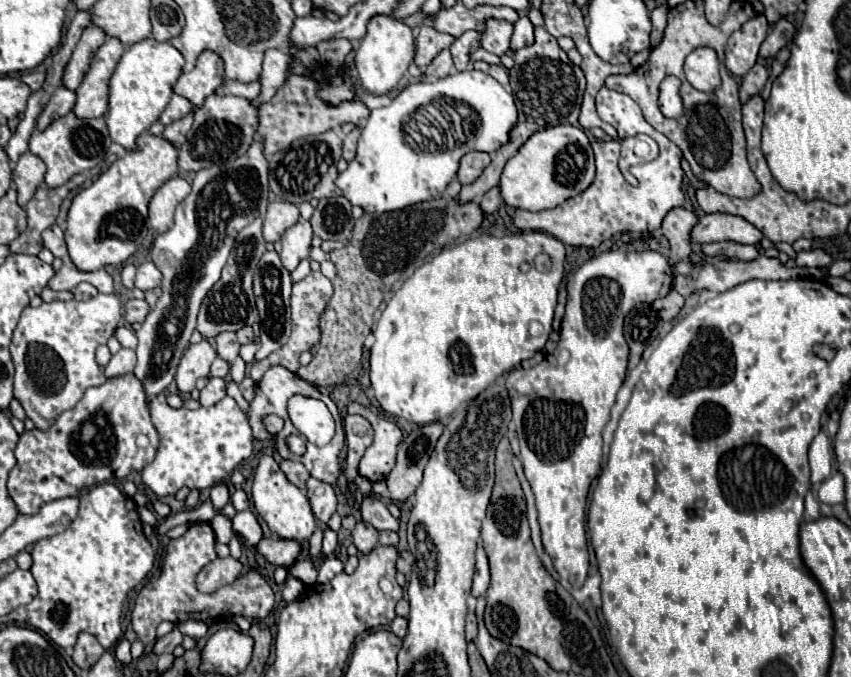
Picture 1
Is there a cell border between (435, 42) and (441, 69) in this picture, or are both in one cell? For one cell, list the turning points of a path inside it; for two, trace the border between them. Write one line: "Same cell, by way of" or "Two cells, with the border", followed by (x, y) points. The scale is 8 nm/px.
Two cells, with the border (430, 64), (434, 60), (434, 57), (436, 57), (436, 55), (440, 53), (440, 51), (443, 51), (444, 49), (449, 49)

